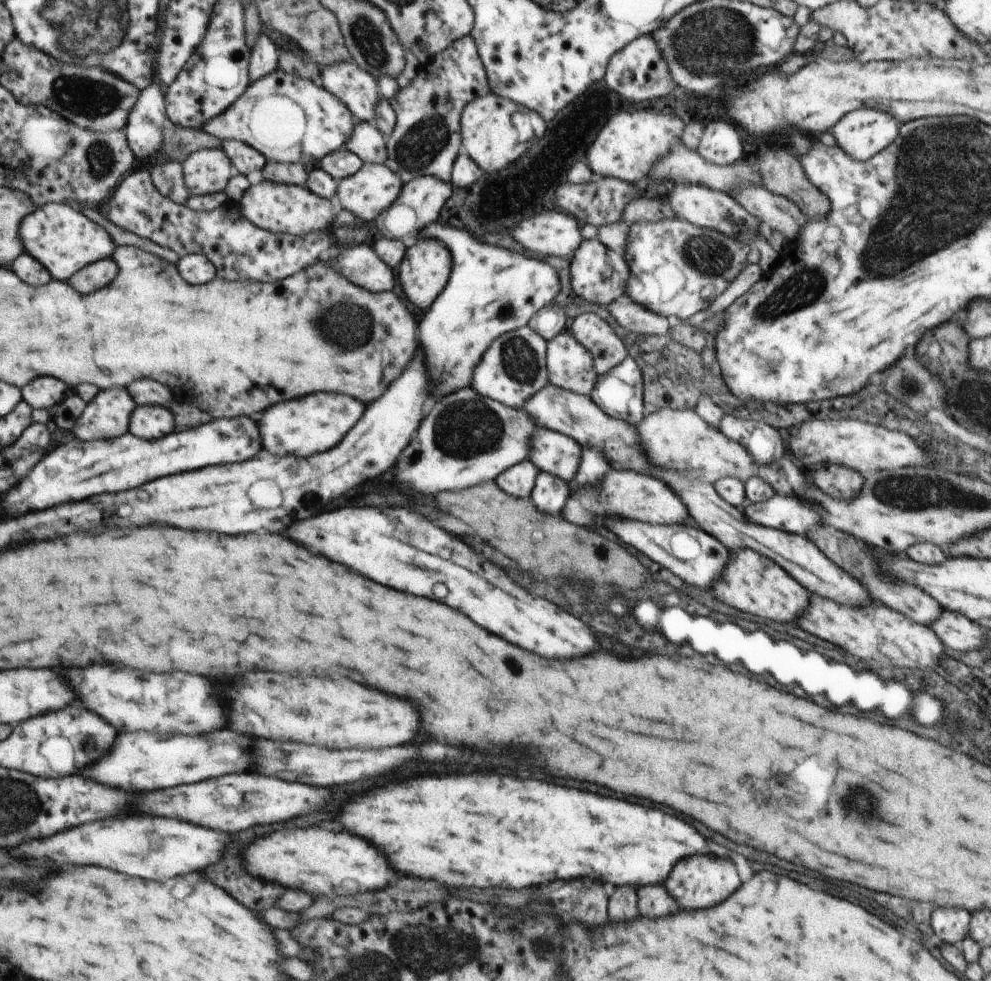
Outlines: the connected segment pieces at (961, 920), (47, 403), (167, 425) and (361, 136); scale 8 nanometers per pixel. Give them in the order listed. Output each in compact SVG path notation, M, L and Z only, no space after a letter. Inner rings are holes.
M936 908L931 912L931 927L943 943L959 945L969 934L971 914L961 908Z
M38 378L30 382L30 386L22 388L22 394L25 395L25 401L32 408L52 408L62 400L66 392L66 384L56 378Z
M142 405L137 406L136 412L130 417L129 430L146 440L162 438L174 432L174 416L164 406Z
M355 120L353 134L343 148L353 152L364 164L384 164L387 157L386 136L370 121Z

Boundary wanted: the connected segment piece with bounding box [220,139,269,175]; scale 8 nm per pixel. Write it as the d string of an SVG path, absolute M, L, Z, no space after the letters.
M236 139L223 140L220 147L229 155L235 171L243 175L254 170L263 170L269 162L261 151Z

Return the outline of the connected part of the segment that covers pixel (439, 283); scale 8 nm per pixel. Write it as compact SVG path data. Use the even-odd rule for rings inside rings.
M418 238L412 246L407 247L404 258L399 264L398 278L408 300L418 308L428 310L444 290L451 273L452 263L450 251L438 239Z

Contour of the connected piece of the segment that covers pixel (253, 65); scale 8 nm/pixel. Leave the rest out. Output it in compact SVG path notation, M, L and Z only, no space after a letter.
M260 33L253 44L250 61L250 78L255 80L279 68L278 46L264 33Z

